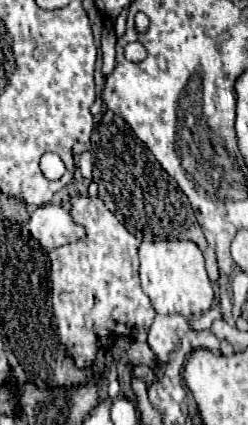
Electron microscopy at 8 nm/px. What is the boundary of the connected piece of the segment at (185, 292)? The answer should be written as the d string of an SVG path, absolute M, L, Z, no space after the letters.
M153 241L139 247L139 275L145 295L157 313L181 313L185 317L199 317L215 301L211 281L205 271L205 259L193 241Z

